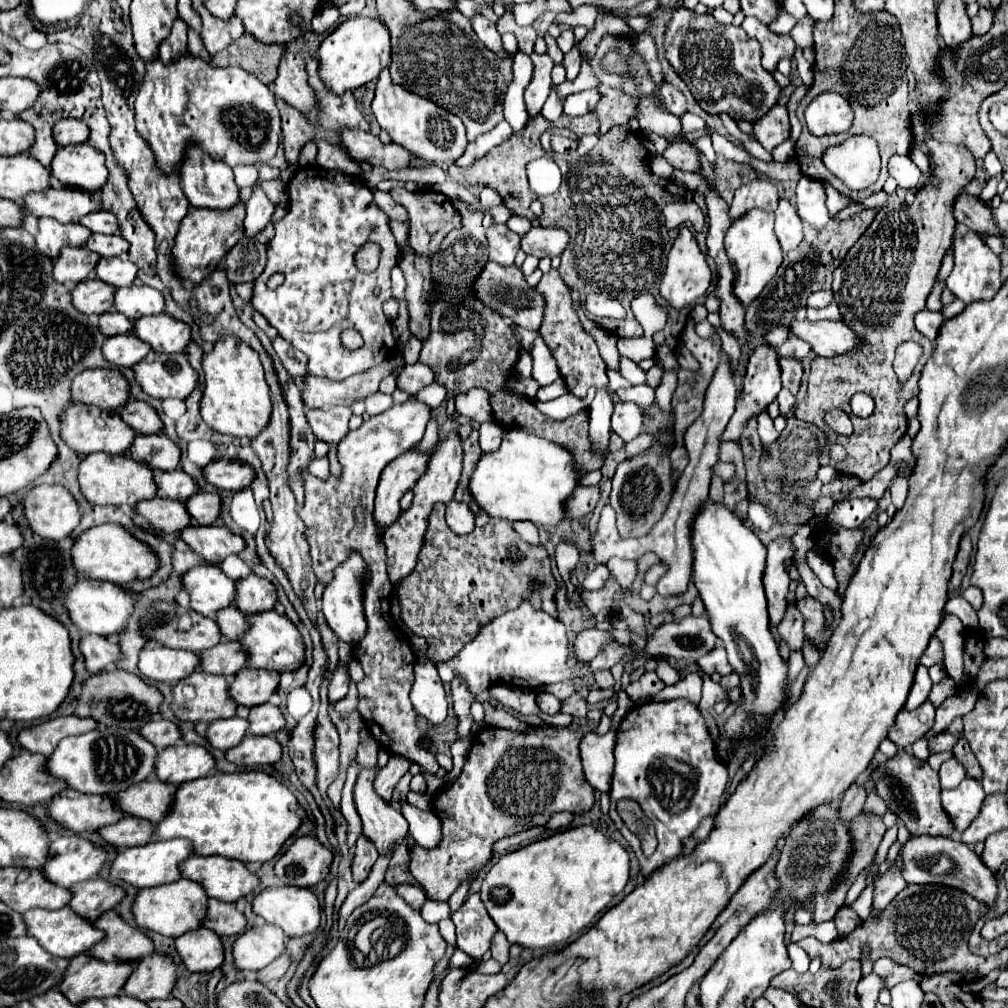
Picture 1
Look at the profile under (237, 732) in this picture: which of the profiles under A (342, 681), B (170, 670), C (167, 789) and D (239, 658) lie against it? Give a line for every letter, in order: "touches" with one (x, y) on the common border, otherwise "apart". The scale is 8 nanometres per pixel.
A: apart
B: apart
C: apart
D: apart

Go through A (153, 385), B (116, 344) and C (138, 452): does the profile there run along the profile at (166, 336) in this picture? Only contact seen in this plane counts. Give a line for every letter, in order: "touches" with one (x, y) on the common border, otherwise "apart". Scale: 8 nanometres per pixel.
A: touches (167, 352)
B: touches (142, 340)
C: apart

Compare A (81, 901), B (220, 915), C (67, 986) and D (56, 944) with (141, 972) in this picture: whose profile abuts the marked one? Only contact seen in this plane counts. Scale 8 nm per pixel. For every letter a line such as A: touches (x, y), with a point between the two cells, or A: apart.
A: apart
B: apart
C: touches (128, 977)
D: apart

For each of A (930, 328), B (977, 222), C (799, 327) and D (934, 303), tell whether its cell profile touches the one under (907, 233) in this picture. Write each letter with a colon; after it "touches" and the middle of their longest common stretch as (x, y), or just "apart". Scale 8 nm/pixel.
A: touches (918, 330)
B: touches (952, 206)
C: touches (856, 334)
D: touches (930, 292)

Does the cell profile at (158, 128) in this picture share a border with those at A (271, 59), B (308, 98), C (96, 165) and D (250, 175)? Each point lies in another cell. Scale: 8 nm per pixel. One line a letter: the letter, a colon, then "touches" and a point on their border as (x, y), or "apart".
A: touches (244, 70)
B: touches (272, 91)
C: apart
D: touches (245, 163)

